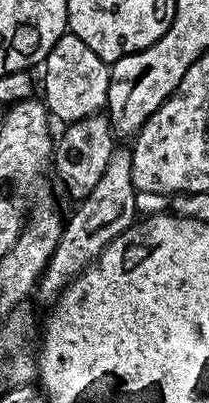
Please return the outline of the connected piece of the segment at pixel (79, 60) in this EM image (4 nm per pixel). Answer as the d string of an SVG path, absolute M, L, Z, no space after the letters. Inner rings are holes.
M71 33L63 34L46 57L45 95L43 102L49 108L49 114L54 120L62 119L62 124L68 125L98 114L109 101L110 68L96 55L79 37Z

